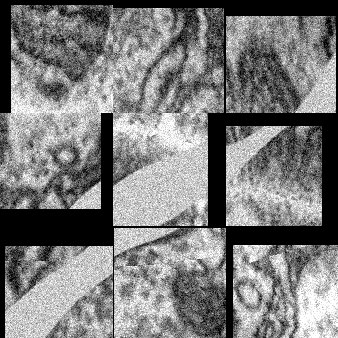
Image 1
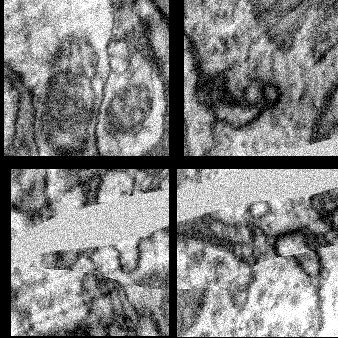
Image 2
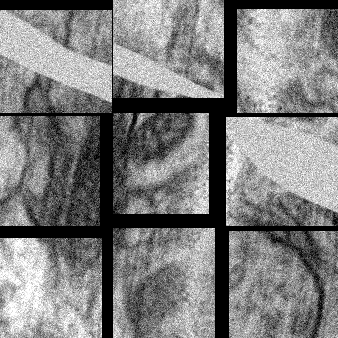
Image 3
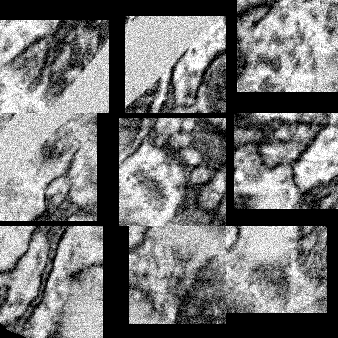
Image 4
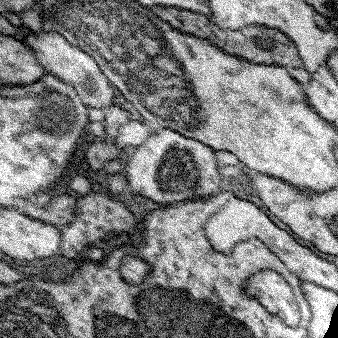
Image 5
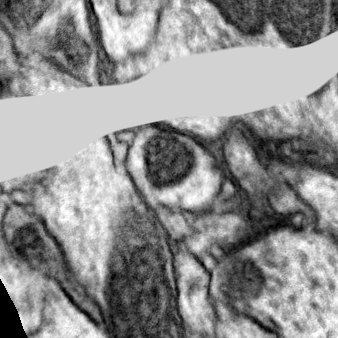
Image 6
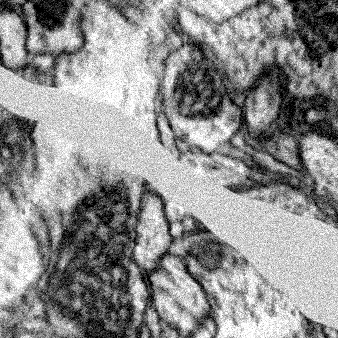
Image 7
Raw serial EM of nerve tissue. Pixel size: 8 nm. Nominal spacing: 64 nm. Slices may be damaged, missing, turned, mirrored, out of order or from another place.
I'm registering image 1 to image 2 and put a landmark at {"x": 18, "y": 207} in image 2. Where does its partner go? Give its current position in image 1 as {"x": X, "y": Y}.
{"x": 312, "y": 252}

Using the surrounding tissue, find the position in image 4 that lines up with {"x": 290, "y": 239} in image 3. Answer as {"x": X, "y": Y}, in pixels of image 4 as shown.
{"x": 298, "y": 131}

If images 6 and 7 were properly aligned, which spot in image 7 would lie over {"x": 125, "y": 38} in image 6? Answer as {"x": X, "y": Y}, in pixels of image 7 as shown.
{"x": 206, "y": 2}

